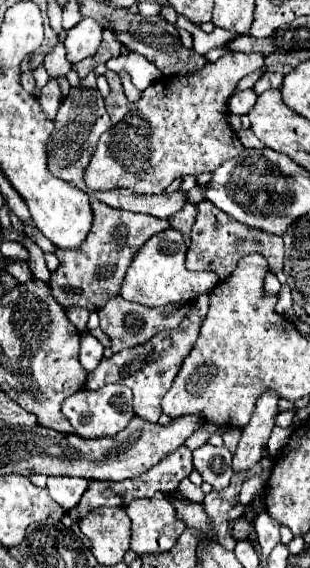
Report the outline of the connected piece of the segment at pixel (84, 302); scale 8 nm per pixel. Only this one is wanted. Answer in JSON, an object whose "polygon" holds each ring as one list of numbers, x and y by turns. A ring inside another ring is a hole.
{"polygon":[[93,197,89,201,93,209,93,225,91,231,87,233,87,239,77,249,55,249,59,267,51,273,51,279,47,281,47,285,51,287,51,295,57,299,57,303,61,303,65,311,71,307,99,311,111,297,119,295,121,279,135,255,135,249,139,249,153,235,169,229,167,219,153,219,151,215,117,211,105,207,105,203],[65,285,71,285,75,291,65,293,63,291]]}

